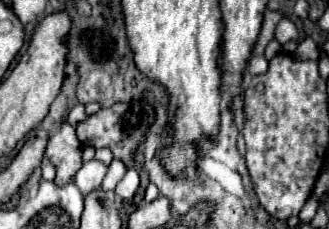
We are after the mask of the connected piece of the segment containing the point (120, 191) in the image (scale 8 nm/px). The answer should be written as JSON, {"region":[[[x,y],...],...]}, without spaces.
{"region":[[[130,167],[130,169],[126,171],[126,175],[122,177],[122,181],[116,185],[116,195],[118,195],[120,199],[124,199],[124,201],[130,201],[130,199],[134,197],[134,193],[136,193],[138,185],[140,185],[138,171],[136,171],[134,167]]]}

